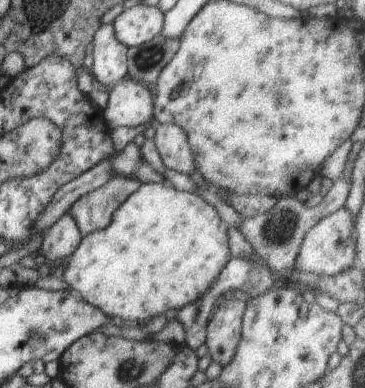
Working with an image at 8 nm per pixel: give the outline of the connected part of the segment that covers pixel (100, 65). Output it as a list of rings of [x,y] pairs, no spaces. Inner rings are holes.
[[[113,23],[101,24],[93,36],[93,62],[89,69],[97,87],[111,88],[127,76],[128,49],[115,35]]]

